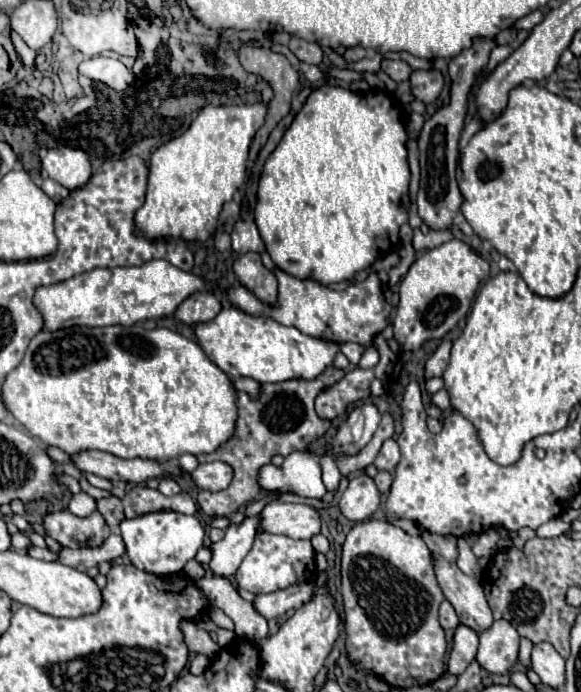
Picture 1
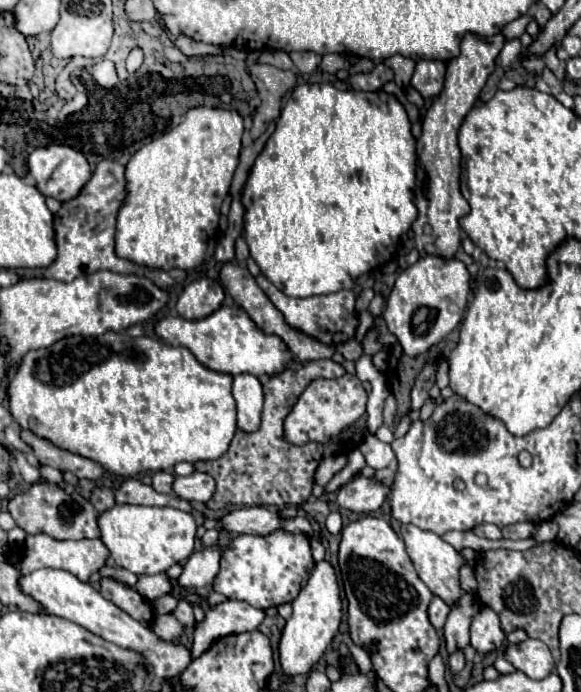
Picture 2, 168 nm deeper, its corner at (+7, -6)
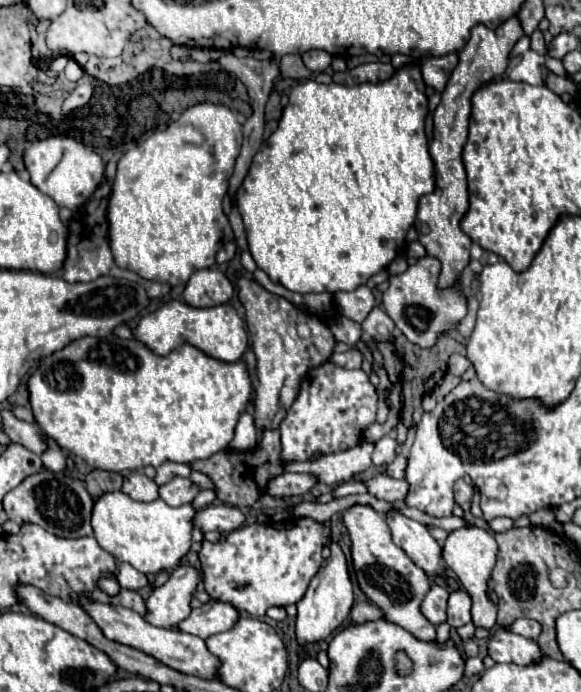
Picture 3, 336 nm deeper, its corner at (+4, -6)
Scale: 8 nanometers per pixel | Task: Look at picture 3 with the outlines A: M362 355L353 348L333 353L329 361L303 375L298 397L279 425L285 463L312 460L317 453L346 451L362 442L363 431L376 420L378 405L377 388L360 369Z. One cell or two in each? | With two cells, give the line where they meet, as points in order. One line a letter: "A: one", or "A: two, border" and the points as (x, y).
A: two, border (329, 361), (347, 369), (359, 369)

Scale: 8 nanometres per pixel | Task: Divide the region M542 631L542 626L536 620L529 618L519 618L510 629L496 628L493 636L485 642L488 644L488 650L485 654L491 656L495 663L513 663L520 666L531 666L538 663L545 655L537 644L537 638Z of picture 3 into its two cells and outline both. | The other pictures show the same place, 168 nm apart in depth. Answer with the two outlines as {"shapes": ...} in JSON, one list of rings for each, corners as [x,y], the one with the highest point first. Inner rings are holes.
{"shapes":[[[[519,618],[510,629],[514,634],[518,634],[525,638],[531,638],[531,640],[537,640],[539,634],[542,631],[542,626],[536,620],[529,620],[529,618]]],[[[496,628],[493,632],[493,636],[485,642],[488,644],[488,650],[485,654],[491,656],[495,663],[513,663],[520,666],[531,666],[538,663],[539,659],[542,659],[545,655],[537,644],[537,640],[531,640],[531,638],[525,638],[518,634],[514,634],[506,628]]]]}

